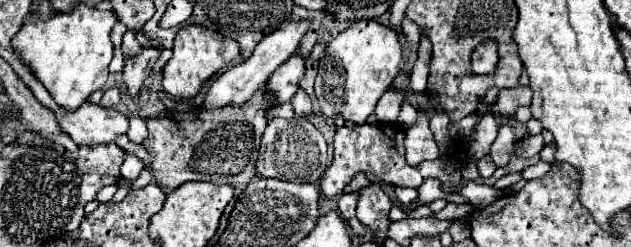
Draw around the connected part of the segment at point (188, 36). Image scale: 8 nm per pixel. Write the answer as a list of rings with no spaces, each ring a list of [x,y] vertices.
[[[188,25],[176,33],[172,53],[172,59],[162,71],[162,89],[168,95],[178,97],[178,101],[186,101],[188,97],[196,97],[210,77],[226,69],[240,55],[240,47],[234,39],[228,39],[216,31],[204,29],[200,25]]]

